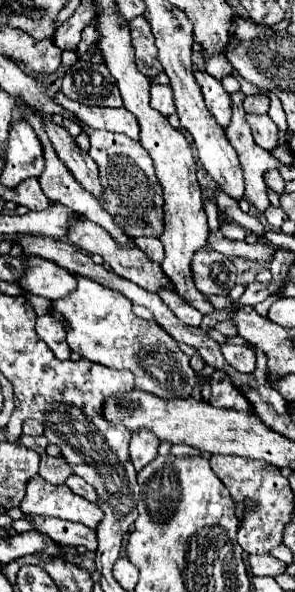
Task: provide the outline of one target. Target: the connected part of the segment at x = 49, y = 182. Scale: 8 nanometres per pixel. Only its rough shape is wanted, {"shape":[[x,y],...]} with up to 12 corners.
{"shape":[[22,107],[44,147],[38,177],[50,201],[106,229],[118,245],[132,247],[92,193],[74,179],[44,131],[38,113]]}

